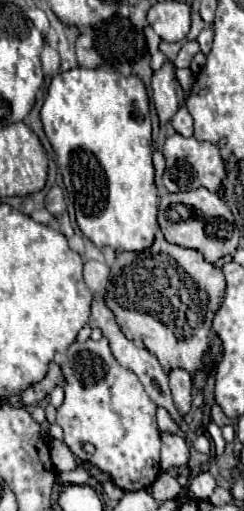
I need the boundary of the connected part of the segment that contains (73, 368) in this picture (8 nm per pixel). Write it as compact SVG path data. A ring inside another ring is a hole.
M104 337L100 341L88 339L84 343L72 343L66 351L66 357L68 361L62 367L66 397L56 415L56 423L64 431L64 443L74 453L74 457L90 461L98 469L106 471L122 491L130 491L130 477L136 477L136 473L152 473L152 457L160 457L156 403L146 395L142 383L138 383L138 377L132 371L126 371L124 367L118 367L118 363L114 363L114 357L110 355L110 347ZM82 441L90 441L96 447L96 453L90 455L90 459L88 453L82 449Z

